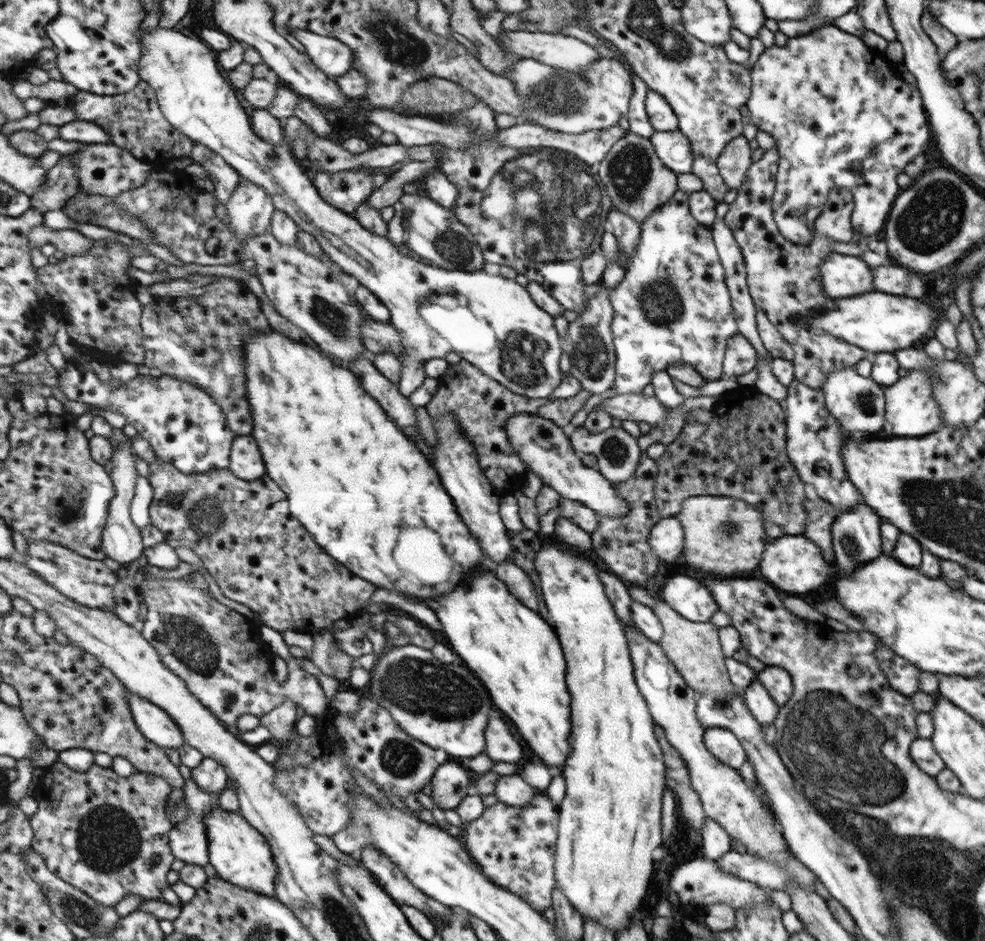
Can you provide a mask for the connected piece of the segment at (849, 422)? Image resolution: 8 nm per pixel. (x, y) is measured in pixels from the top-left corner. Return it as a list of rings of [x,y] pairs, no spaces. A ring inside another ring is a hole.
[[[854,367],[842,368],[826,376],[826,382],[822,384],[825,405],[830,414],[838,421],[846,431],[861,430],[862,432],[878,432],[884,430],[884,393],[872,377],[859,375]]]

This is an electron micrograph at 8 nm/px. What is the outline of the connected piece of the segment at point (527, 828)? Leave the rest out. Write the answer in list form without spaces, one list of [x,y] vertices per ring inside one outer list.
[[[545,793],[538,794],[532,804],[522,808],[500,802],[496,806],[486,807],[480,818],[466,824],[464,833],[466,835],[460,837],[461,842],[487,878],[526,899],[540,912],[553,906],[553,892],[557,884],[554,856],[557,852],[557,840],[560,838],[560,813]]]

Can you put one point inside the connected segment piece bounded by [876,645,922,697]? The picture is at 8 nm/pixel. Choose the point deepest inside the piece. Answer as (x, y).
(902, 674)

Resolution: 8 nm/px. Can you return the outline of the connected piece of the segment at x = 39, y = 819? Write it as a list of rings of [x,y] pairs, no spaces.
[[[61,760],[53,765],[53,770],[47,770],[46,776],[46,798],[41,800],[40,813],[32,817],[35,830],[32,848],[44,855],[49,867],[104,905],[116,906],[128,894],[138,894],[145,900],[163,899],[162,892],[173,886],[168,882],[168,874],[178,860],[172,848],[171,834],[175,824],[168,805],[170,794],[174,792],[172,782],[142,771],[126,778],[113,767],[98,764],[88,772],[78,772]]]

